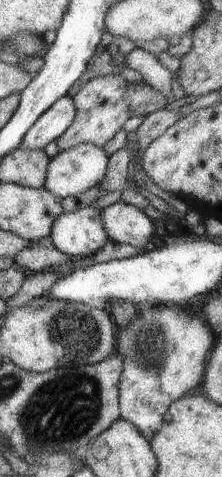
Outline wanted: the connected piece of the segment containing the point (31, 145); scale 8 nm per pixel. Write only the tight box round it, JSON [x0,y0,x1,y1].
[20,94,75,150]

